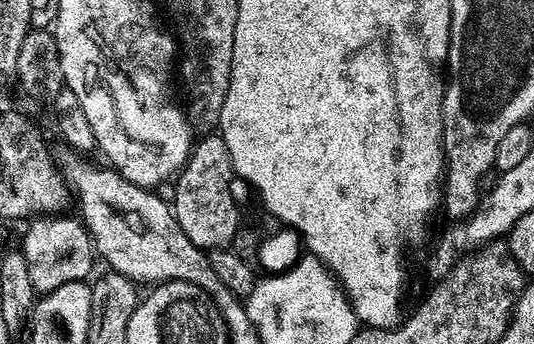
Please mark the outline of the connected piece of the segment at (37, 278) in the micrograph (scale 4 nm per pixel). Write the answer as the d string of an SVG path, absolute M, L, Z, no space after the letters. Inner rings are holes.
M47 215L42 219L35 219L30 222L27 234L23 237L21 251L25 255L25 263L29 263L29 279L33 283L36 294L42 295L57 291L65 283L74 281L87 281L92 276L91 257L93 258L93 242L91 234L87 232L86 225L75 221L68 215Z

